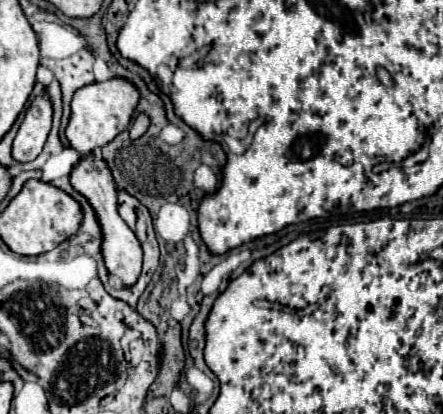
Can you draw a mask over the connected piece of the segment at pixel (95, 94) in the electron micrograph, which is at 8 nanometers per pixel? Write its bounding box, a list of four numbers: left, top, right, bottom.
[65,77,139,155]

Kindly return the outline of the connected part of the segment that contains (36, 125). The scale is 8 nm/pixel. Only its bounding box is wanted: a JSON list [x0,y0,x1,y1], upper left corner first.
[13,93,53,161]

